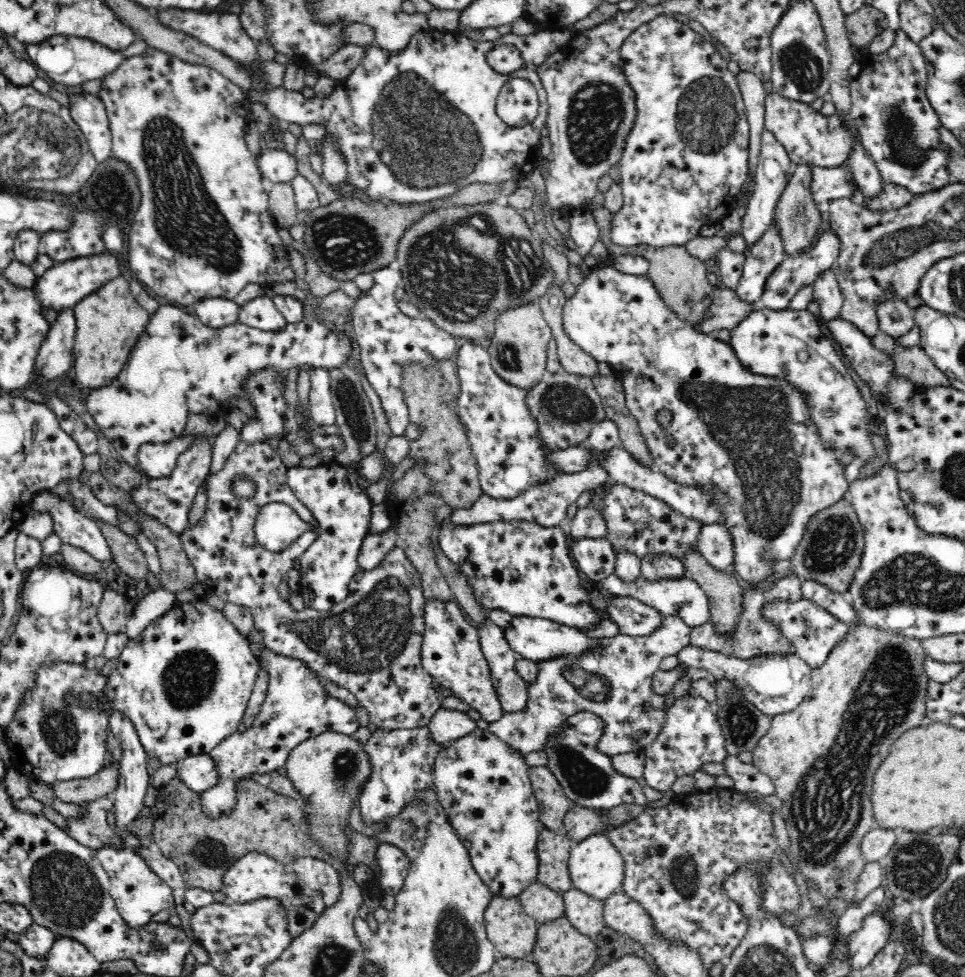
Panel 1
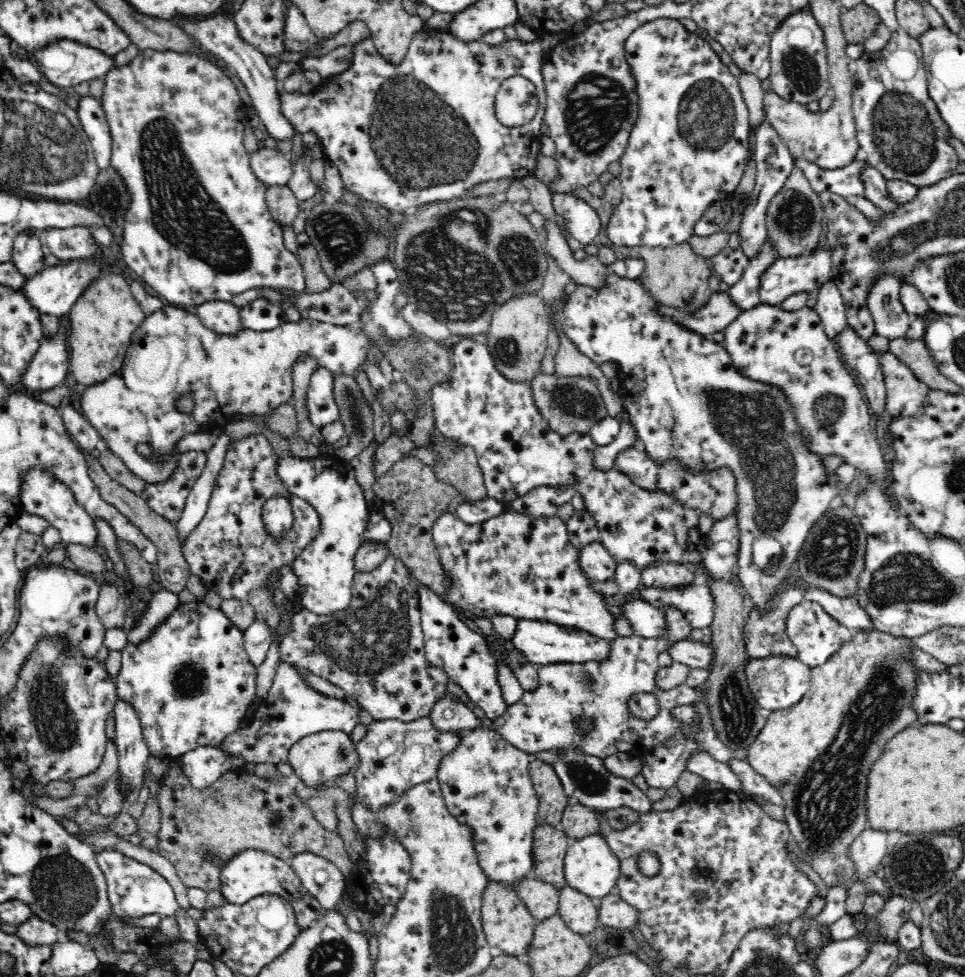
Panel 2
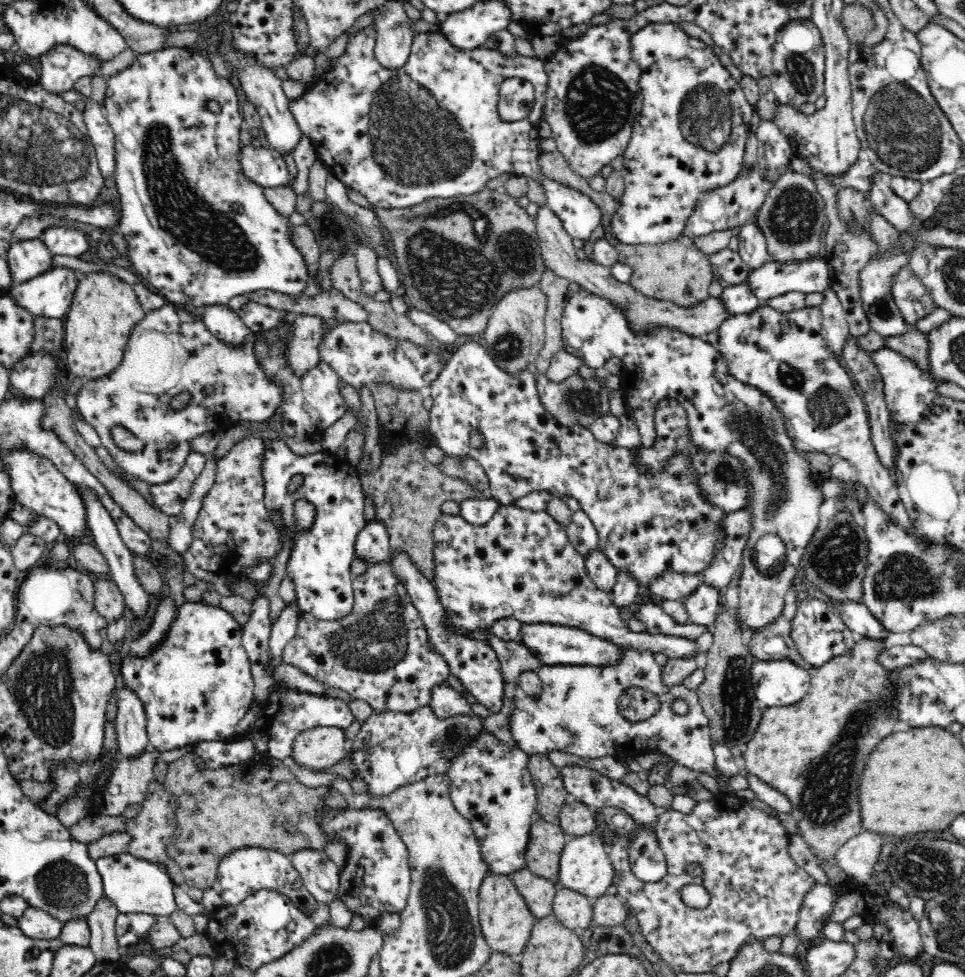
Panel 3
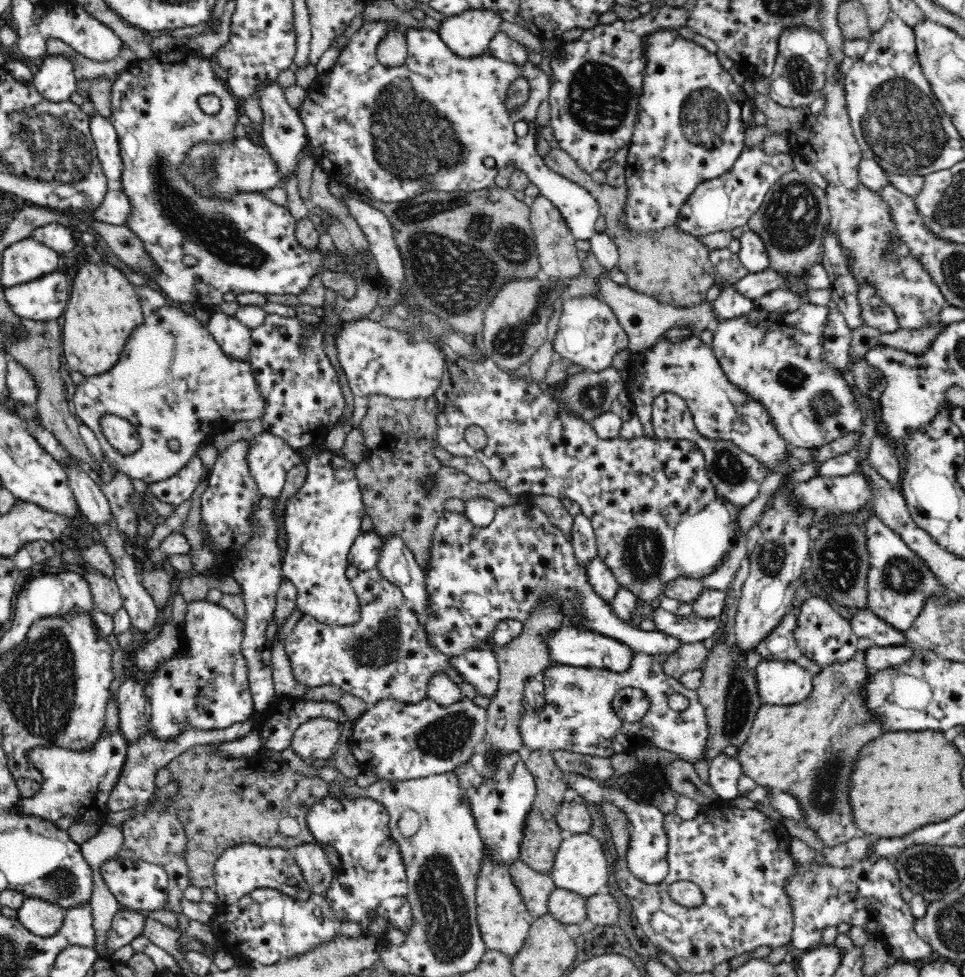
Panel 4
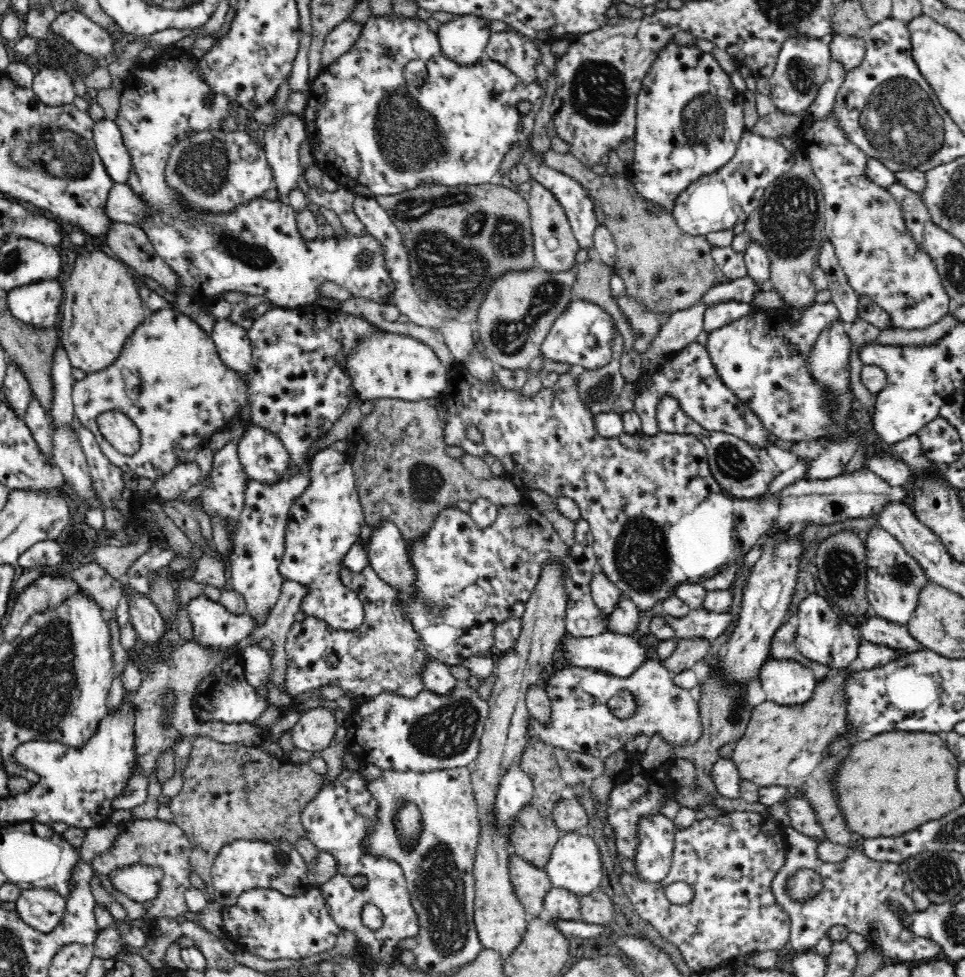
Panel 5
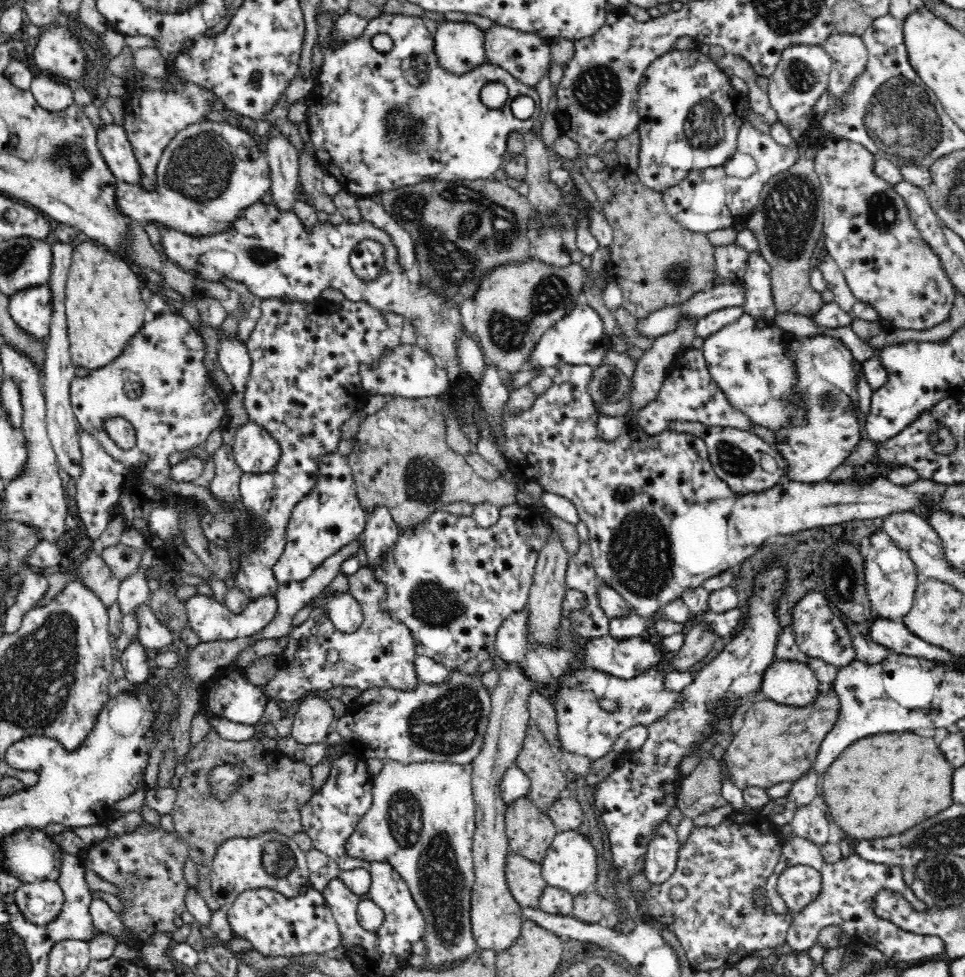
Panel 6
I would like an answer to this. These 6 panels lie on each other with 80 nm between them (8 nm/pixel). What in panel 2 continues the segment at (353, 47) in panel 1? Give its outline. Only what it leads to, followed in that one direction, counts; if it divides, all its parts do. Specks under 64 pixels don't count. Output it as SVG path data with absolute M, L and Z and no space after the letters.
M339 46L320 57L304 57L299 63L302 70L316 70L325 79L348 70L353 58L352 46Z

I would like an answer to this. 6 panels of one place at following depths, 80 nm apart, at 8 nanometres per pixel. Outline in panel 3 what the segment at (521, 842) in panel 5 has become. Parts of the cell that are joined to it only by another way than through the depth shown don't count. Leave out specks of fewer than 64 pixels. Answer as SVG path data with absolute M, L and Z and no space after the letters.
M540 817L535 819L531 827L525 854L527 869L558 886L560 857L567 844L565 833L558 823Z

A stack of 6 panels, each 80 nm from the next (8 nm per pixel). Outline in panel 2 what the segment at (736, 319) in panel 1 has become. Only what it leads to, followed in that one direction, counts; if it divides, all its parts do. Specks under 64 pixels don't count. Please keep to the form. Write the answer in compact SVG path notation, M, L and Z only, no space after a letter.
M715 291L710 302L696 314L683 314L678 309L660 305L660 310L670 319L684 325L686 329L710 337L711 335L726 330L744 309L738 307L727 291Z

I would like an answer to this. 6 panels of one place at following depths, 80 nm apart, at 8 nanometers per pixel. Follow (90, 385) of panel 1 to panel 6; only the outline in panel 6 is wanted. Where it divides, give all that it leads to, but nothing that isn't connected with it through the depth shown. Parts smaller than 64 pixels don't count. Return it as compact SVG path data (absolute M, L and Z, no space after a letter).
M84 241L73 248L72 264L66 280L65 314L70 355L75 367L89 372L110 365L125 350L126 342L134 337L145 324L146 302L142 301L141 290L145 283L134 267L124 258L111 254L94 242Z

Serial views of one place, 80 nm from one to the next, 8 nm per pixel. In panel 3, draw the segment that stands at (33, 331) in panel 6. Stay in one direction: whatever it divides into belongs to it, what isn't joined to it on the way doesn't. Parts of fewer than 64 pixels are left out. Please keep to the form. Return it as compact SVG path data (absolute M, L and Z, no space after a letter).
M53 266L37 277L14 285L9 294L34 316L63 320L80 286L79 274L77 270L65 266Z

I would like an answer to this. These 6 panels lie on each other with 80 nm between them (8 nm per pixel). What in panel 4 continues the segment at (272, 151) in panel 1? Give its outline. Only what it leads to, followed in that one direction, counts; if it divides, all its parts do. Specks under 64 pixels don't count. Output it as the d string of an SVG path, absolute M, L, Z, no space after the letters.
M236 137L233 141L222 144L198 143L189 150L179 170L203 194L213 196L230 196L234 190L263 193L284 182L272 155L265 148L252 143L248 137Z

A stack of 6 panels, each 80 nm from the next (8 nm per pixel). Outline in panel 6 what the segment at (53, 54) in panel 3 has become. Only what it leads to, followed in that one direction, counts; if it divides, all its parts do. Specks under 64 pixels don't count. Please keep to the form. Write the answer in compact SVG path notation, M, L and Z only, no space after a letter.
M44 71L32 79L30 86L30 91L32 91L38 104L52 112L64 110L71 104L75 104L72 88L65 84L64 80L58 82L56 79Z

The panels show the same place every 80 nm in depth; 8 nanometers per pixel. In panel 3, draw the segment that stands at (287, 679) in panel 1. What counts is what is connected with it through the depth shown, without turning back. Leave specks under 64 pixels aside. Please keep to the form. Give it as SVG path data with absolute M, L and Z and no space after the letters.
M275 682L274 690L266 698L266 706L262 706L260 713L256 715L256 720L250 728L242 734L236 735L229 740L232 743L243 741L254 741L254 754L274 757L283 760L291 756L294 739L305 730L316 727L338 727L348 728L355 721L350 705L344 701L336 700L330 696L310 694L300 692L293 688L288 688L283 682Z

